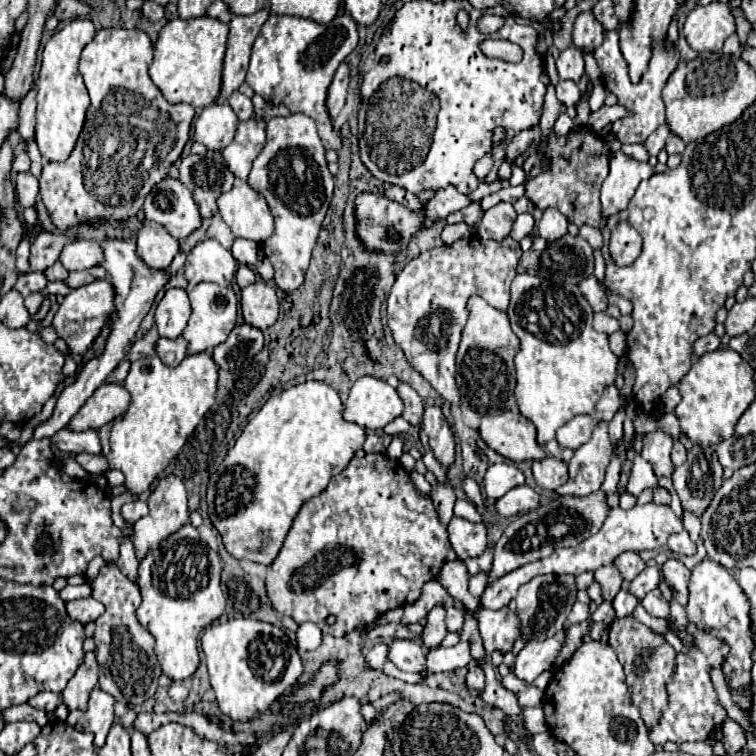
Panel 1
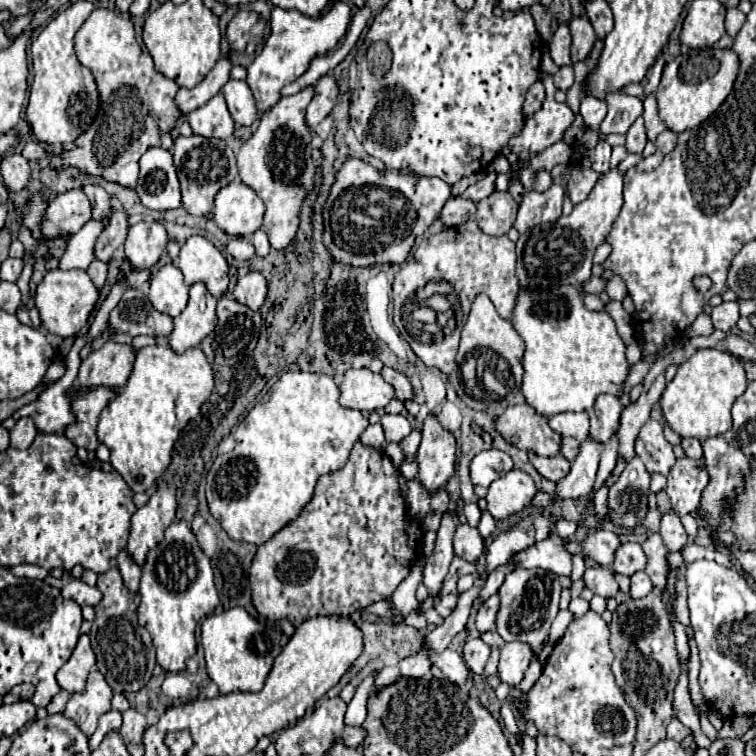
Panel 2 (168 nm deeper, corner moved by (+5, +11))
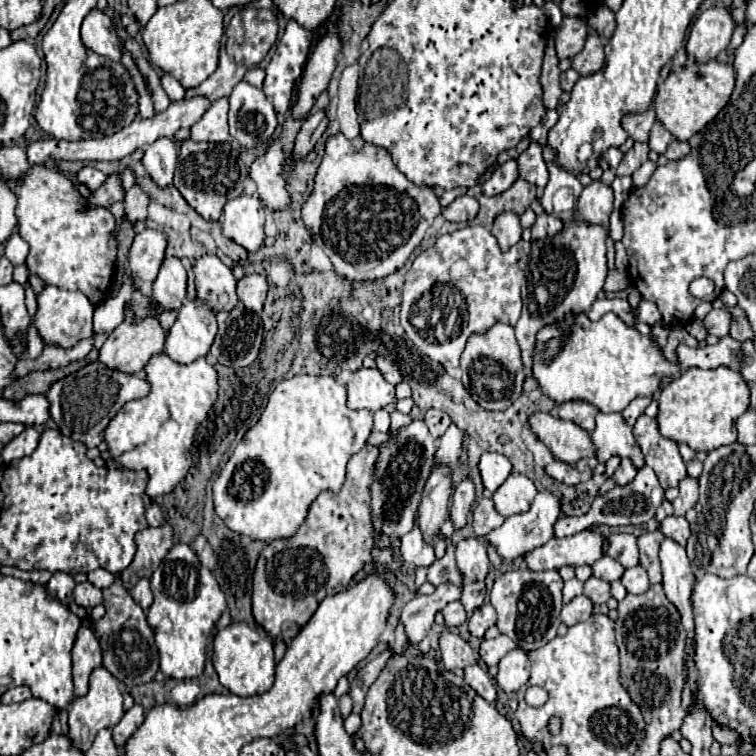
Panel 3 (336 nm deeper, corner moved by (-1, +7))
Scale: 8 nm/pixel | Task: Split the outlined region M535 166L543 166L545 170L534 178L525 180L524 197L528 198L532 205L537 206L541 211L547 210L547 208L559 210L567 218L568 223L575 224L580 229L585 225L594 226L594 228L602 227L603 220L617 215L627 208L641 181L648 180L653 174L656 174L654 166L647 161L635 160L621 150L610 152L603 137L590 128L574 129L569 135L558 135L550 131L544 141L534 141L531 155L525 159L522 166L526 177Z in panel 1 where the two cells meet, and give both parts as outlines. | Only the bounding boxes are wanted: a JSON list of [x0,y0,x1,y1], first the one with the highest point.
[[522,128,611,229],[600,150,656,220]]

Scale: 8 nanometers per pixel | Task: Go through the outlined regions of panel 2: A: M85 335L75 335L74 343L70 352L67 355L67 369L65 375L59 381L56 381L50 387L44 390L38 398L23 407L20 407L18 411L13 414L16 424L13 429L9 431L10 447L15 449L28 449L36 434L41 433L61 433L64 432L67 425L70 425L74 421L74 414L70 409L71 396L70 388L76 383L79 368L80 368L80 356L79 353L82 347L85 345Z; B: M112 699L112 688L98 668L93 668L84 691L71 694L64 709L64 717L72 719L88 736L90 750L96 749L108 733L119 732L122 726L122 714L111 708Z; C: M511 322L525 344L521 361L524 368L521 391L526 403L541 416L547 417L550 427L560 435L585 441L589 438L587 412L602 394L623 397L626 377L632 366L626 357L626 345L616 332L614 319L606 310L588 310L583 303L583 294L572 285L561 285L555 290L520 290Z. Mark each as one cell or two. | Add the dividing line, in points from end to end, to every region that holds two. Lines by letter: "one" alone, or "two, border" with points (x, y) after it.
A: two, border (16, 421), (22, 416), (28, 416), (38, 432)
B: two, border (111, 710), (108, 710), (97, 721), (94, 732), (88, 737)
C: two, border (586, 412), (584, 410), (563, 411), (552, 414), (548, 418)

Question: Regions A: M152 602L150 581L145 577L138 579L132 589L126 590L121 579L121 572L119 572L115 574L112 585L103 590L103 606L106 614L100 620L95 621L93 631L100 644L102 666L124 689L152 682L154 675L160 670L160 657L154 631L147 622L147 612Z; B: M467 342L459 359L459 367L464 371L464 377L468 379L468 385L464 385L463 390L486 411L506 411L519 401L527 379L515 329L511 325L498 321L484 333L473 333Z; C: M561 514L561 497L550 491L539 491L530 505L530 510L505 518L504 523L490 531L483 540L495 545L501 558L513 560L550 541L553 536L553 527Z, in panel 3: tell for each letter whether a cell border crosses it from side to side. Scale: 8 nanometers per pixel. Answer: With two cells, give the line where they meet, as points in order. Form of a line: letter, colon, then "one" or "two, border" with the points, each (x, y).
A: two, border (129, 590), (129, 595), (146, 612)
B: one
C: one

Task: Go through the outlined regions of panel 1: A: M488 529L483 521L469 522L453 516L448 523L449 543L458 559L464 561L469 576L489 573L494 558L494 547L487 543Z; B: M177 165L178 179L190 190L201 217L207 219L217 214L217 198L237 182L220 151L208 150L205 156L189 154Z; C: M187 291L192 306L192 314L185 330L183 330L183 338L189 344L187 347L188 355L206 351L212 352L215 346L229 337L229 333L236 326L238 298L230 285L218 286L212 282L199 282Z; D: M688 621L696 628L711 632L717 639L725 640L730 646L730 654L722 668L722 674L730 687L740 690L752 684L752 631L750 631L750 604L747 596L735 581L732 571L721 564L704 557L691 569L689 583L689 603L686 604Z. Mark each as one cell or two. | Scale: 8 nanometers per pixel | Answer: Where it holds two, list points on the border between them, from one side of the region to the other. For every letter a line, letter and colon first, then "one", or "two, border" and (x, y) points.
A: two, border (487, 544), (486, 548), (479, 555), (470, 556), (463, 560)
B: one
C: one
D: one

